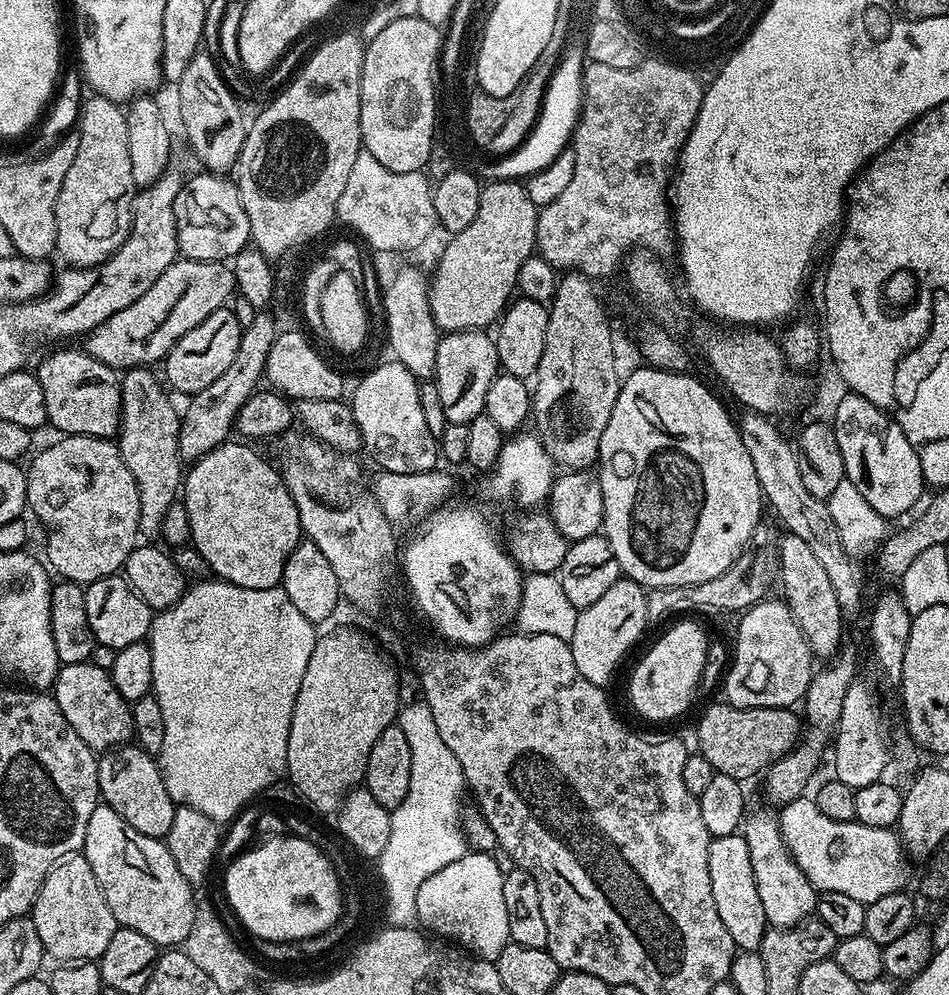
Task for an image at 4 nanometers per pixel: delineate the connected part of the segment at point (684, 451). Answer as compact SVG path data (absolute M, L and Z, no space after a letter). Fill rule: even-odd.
M649 366L639 367L629 376L627 373L623 377L620 393L614 402L614 410L610 410L610 422L606 422L606 430L602 430L598 457L598 475L604 507L602 535L608 539L610 550L614 550L614 558L618 558L621 573L627 579L643 584L645 589L681 588L710 582L710 578L718 578L718 574L730 570L732 563L751 545L754 530L762 522L760 511L765 511L766 501L760 495L758 474L754 474L754 462L750 462L750 454L746 451L746 446L742 446L740 430L734 416L724 409L723 402L702 381L695 380L692 374L667 372Z

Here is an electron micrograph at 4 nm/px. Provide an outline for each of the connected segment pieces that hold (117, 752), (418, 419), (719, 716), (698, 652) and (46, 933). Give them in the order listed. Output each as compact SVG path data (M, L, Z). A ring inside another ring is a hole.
M132 742L109 748L98 760L98 782L101 801L130 822L138 834L146 834L155 840L165 839L178 805L170 798L159 763L152 755Z
M388 358L385 364L377 366L373 372L368 372L360 380L356 393L350 397L352 413L360 431L360 443L374 459L380 463L379 467L386 472L394 474L418 474L431 472L438 464L438 437L430 434L426 427L426 418L422 415L422 402L420 401L420 384L406 366L402 366L395 358Z
M727 702L712 704L701 714L700 721L696 724L699 755L704 756L717 773L721 772L735 780L748 782L755 772L763 773L769 765L783 758L801 739L802 720L794 713L792 708L736 708Z
M680 618L669 632L664 632L652 644L652 649L641 658L628 680L628 700L632 708L640 716L648 720L672 720L680 716L692 704L692 699L698 696L700 679L702 678L702 666L706 666L706 654L710 643L710 636L707 636L698 625L695 619Z
M73 854L66 860L55 864L50 874L42 882L42 886L36 895L36 901L32 904L30 919L38 930L38 938L42 942L45 953L53 956L53 961L67 962L70 960L95 960L100 956L114 938L118 927L110 906L106 906L106 898L98 886L98 878L94 878L94 870L90 870L90 862L86 862L83 854Z

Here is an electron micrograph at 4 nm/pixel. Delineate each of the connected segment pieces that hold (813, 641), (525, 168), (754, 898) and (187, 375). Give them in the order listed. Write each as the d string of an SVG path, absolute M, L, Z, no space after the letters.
M788 534L781 539L778 584L779 587L784 587L783 599L798 622L813 657L832 658L836 656L842 648L840 607L834 598L834 589L830 587L830 577L827 576L826 570L822 570L818 558L814 558L810 546L806 546L806 542L802 542L802 538Z
M569 47L555 65L552 81L543 89L544 102L540 105L540 117L536 125L515 152L499 157L494 164L488 165L485 179L523 179L532 176L538 170L544 169L569 145L577 120L580 118L582 89L584 86L585 57L579 47Z
M740 832L712 837L710 890L714 893L714 907L718 909L718 915L722 917L730 938L734 938L737 949L741 952L757 951L770 925L766 910L762 910L758 886L754 883L754 869L750 866L750 846L746 846L746 838Z
M225 306L214 310L214 314L210 314L210 318L206 318L202 322L198 322L198 326L194 326L194 330L190 330L190 334L182 334L182 338L178 338L174 342L174 346L164 357L162 376L167 387L173 393L195 394L205 390L206 386L217 381L229 369L230 362L233 362L235 354L238 352L240 334L241 326L236 315L232 313L231 307Z

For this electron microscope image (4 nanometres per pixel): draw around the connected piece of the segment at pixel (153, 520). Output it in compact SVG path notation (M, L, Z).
M151 367L129 368L119 377L120 431L118 443L122 462L134 474L138 486L140 536L152 542L160 535L162 518L182 492L182 459L179 454L181 413L172 405L173 397L166 391L161 377Z

